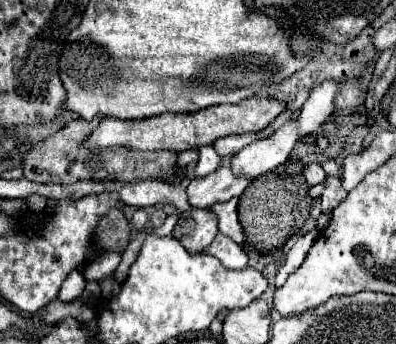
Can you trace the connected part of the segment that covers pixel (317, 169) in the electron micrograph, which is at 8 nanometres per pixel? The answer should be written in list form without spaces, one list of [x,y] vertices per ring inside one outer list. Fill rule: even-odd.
[[[308,164],[306,170],[304,170],[304,178],[306,178],[308,186],[316,186],[316,184],[324,182],[326,172],[324,172],[324,168],[320,164]]]

